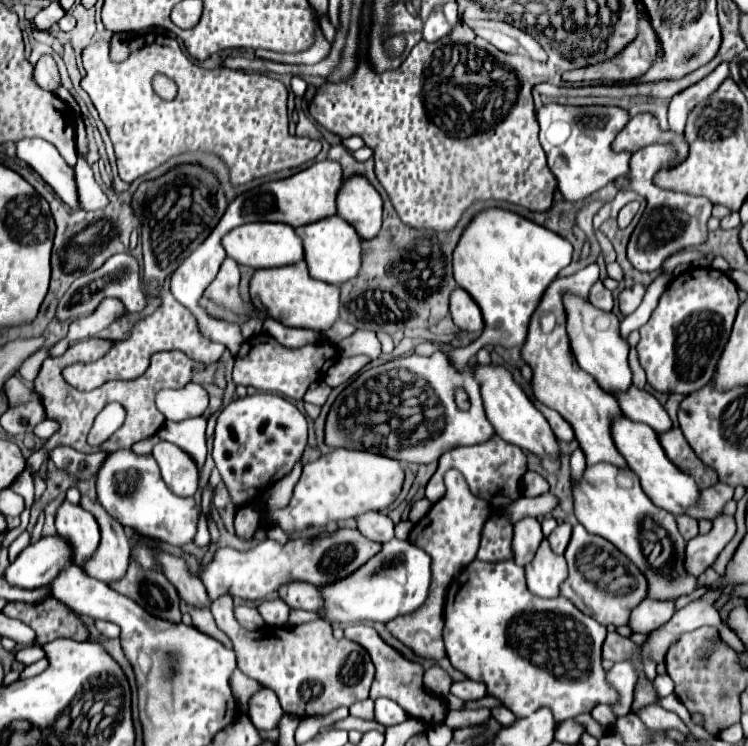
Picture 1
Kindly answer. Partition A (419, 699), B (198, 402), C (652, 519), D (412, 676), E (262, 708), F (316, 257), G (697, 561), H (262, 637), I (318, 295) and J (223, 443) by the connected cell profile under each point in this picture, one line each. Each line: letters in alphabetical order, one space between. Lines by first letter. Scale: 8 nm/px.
A D
B
C
E
F
G
H
I
J

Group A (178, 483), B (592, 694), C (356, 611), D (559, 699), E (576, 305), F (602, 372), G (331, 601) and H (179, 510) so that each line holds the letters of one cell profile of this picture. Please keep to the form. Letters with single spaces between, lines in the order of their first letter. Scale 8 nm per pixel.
A
B D
C G
E F
H

